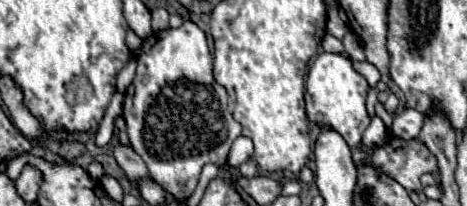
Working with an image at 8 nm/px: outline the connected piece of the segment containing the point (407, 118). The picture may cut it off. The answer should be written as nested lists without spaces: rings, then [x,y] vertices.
[[[406,109],[400,115],[394,115],[392,133],[400,139],[418,139],[418,131],[422,129],[424,115],[416,109]]]

